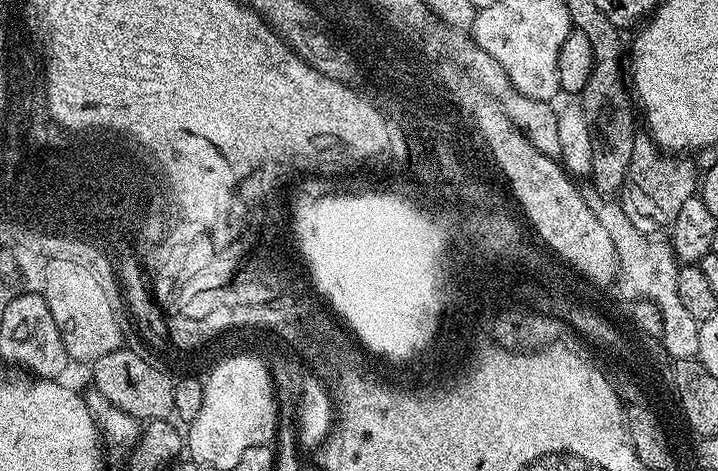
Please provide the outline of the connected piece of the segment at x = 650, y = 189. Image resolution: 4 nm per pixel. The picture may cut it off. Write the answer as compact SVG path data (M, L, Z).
M638 134L634 138L634 150L630 154L630 166L628 167L628 179L626 181L626 193L628 192L627 207L631 215L637 221L644 222L649 220L652 224L671 225L674 218L678 218L678 210L686 198L697 195L698 192L698 168L680 154L669 154L657 148L651 136L647 134Z

